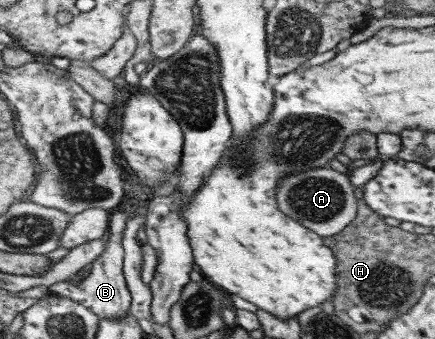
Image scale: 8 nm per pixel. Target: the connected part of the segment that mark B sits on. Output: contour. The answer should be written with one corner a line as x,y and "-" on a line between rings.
120,205
119,209
109,213
109,216
111,218
110,227
104,236
103,253
93,263
89,275
76,285
71,285
67,281
58,282
51,285
49,291
60,296
73,298
77,303
91,309
93,313
99,316
99,319
121,319
121,317
125,317
125,313
130,306
130,292
122,275
123,249
121,249
121,238
123,238
127,217

